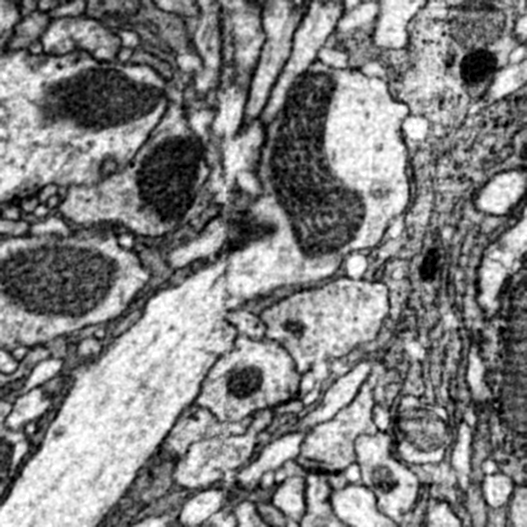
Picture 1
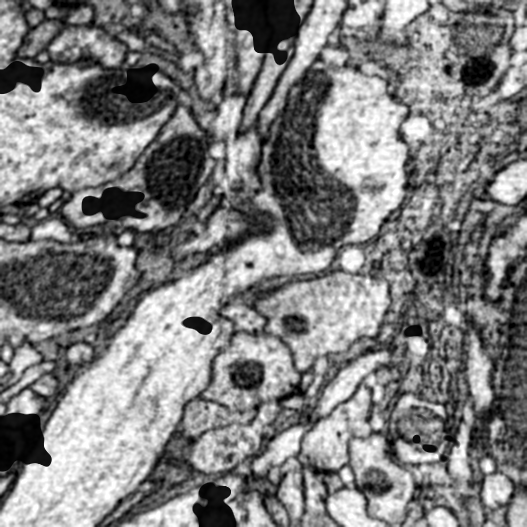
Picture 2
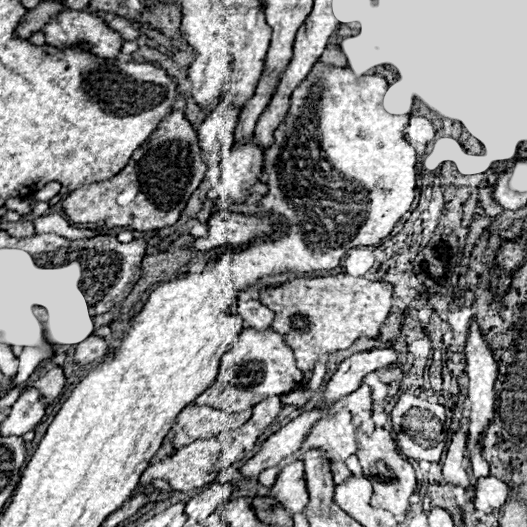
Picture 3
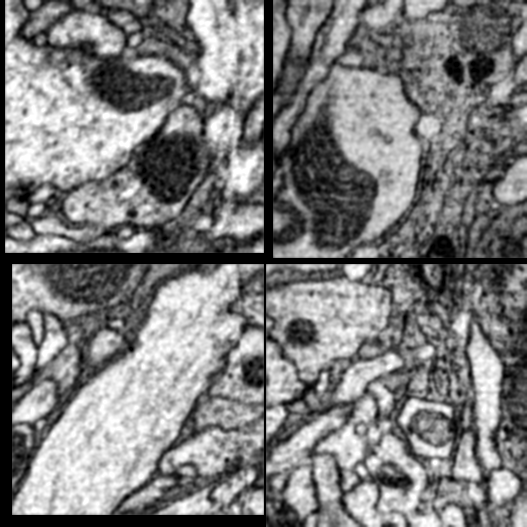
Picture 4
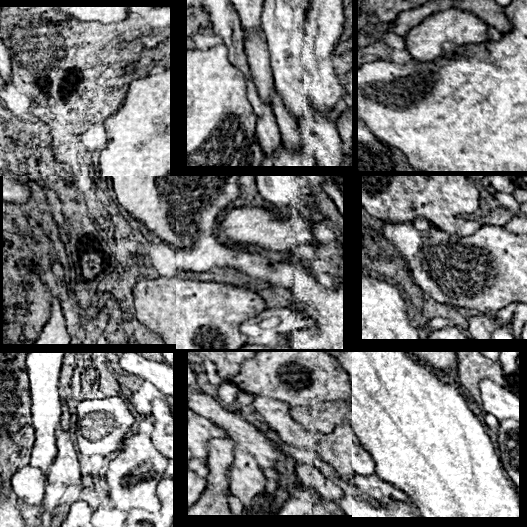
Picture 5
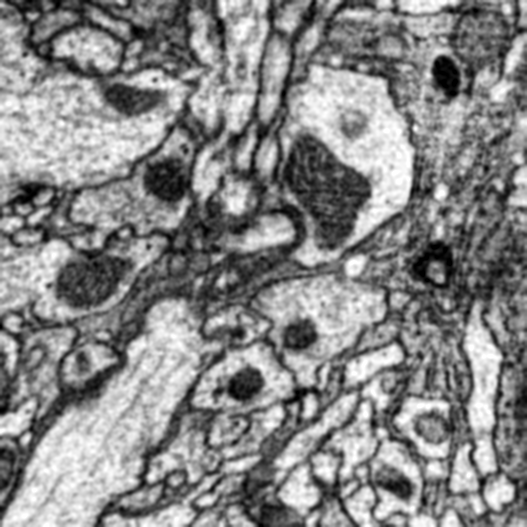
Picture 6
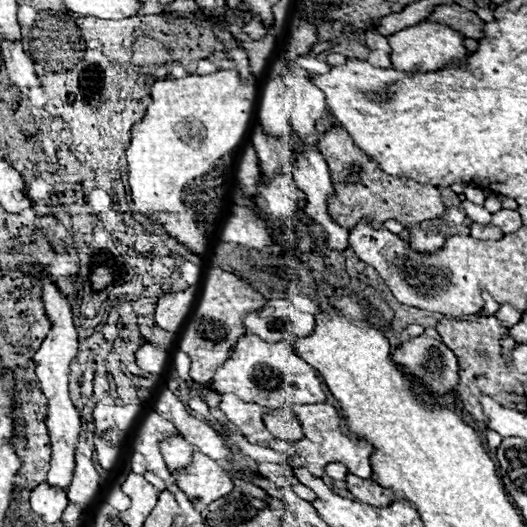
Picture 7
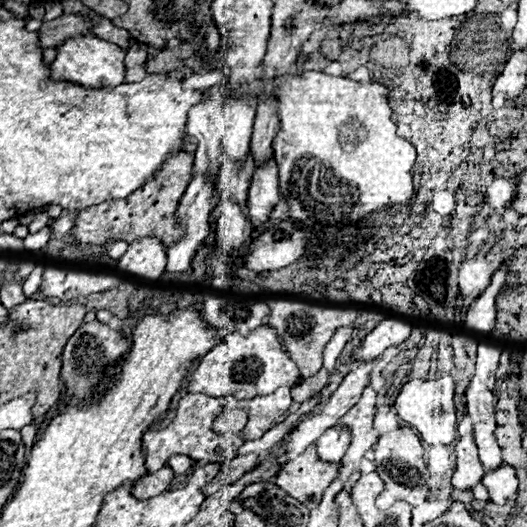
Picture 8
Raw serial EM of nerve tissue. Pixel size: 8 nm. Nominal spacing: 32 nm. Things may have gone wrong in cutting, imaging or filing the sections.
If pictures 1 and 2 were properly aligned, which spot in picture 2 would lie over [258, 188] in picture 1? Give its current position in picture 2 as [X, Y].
[255, 182]

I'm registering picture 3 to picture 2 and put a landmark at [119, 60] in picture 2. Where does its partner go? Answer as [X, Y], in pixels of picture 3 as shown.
[114, 49]

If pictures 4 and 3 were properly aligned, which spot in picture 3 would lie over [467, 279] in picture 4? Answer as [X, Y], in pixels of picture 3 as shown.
[474, 275]

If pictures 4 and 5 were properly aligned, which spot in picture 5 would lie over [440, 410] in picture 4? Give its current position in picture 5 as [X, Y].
[91, 408]

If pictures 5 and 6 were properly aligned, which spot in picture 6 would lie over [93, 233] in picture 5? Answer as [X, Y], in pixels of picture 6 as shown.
[431, 242]

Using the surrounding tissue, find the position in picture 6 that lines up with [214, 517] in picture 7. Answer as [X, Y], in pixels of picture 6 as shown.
[293, 525]

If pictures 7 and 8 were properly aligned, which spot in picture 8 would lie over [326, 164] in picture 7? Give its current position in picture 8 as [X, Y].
[188, 182]

